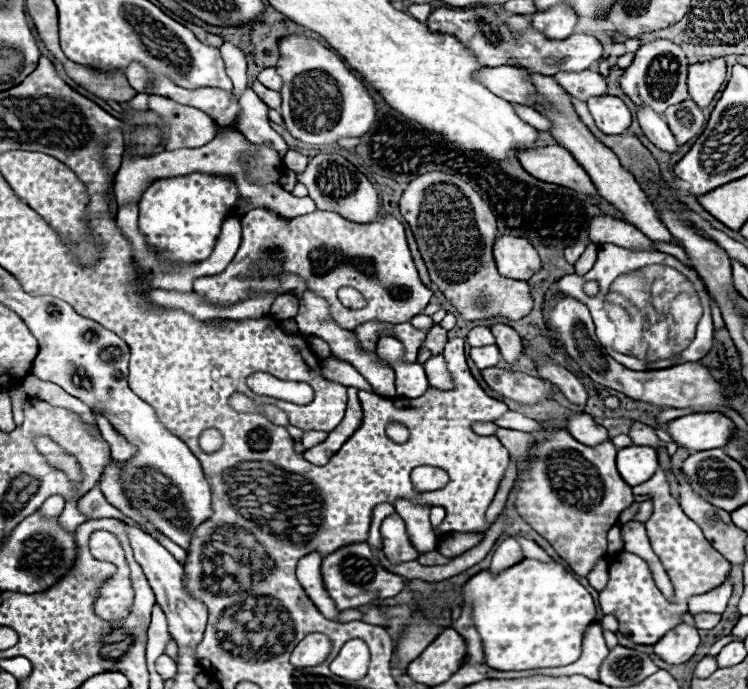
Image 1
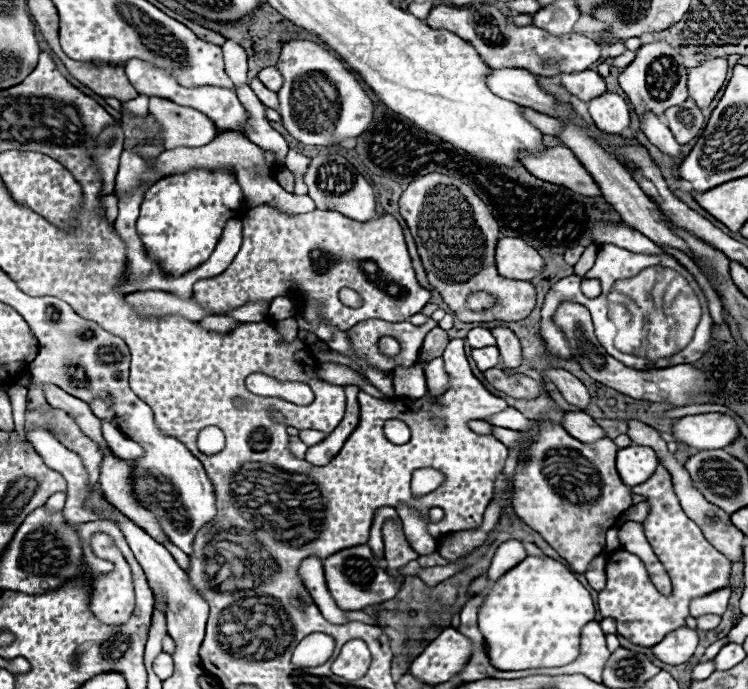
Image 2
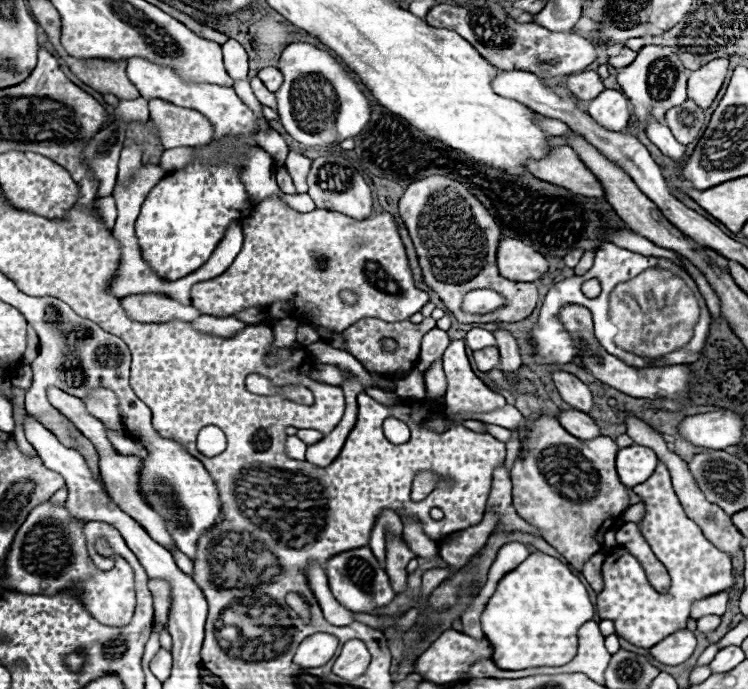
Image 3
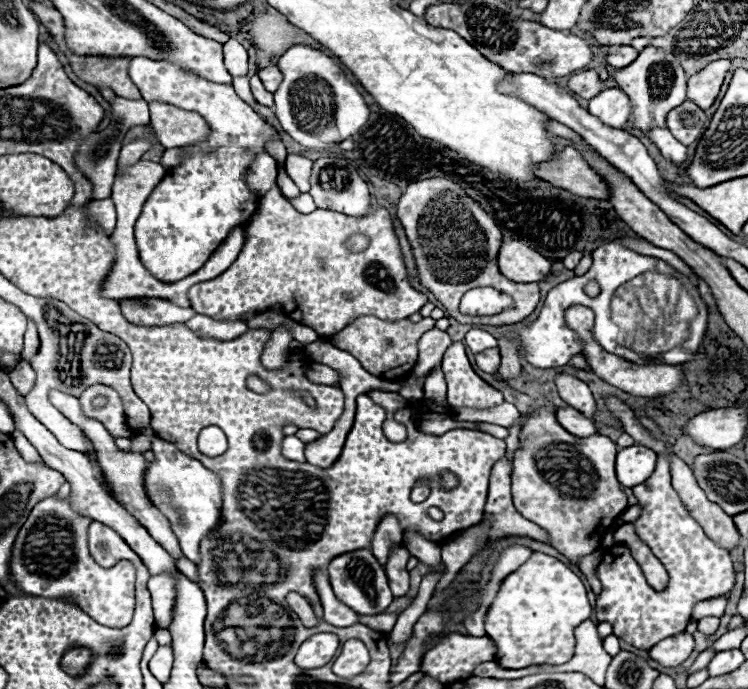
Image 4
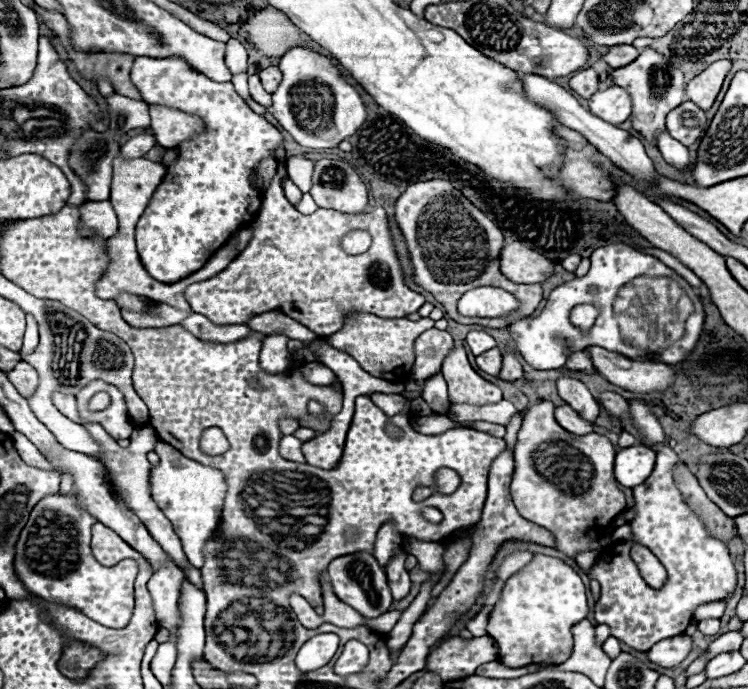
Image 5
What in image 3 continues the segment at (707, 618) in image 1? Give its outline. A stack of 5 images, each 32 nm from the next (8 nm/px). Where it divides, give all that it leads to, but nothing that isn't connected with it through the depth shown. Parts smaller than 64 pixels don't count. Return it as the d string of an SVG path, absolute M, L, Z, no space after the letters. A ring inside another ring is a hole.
M702 616L702 618L698 620L698 630L708 634L708 632L716 630L718 624L720 624L720 618L718 618L718 616Z

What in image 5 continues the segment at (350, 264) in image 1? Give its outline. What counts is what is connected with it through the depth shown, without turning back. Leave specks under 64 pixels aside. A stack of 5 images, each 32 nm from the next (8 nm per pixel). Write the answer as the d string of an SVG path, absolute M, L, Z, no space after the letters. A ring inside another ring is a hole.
M279 162L274 182L264 192L260 212L252 220L252 242L248 242L244 252L240 252L240 256L218 276L194 283L185 290L184 296L192 311L204 314L216 324L246 324L254 314L284 310L286 316L308 326L318 336L330 336L338 332L346 318L356 312L368 312L380 318L406 318L408 314L418 312L426 298L410 290L404 282L404 270L394 248L386 210L382 206L374 206L372 212L344 214L320 208L314 214L304 216L296 212L296 208L286 200L281 185L284 176L287 176L285 163ZM352 230L364 230L372 236L372 244L364 254L352 256L342 250L342 238Z

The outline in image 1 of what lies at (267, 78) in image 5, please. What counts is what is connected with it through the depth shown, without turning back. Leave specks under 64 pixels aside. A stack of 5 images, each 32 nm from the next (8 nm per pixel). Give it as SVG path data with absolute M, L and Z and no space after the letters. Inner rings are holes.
M266 68L266 70L262 70L260 76L258 76L258 80L260 80L266 88L270 88L270 90L280 90L280 88L282 88L282 80L280 80L280 76L276 74L276 68Z

